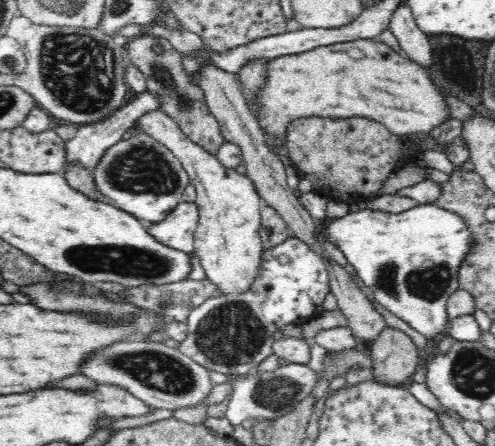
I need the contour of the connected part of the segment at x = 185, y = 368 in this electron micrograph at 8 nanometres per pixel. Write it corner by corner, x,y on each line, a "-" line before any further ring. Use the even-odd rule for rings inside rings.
132,340
126,342
117,342
110,345
109,348
103,348
94,353
82,366
81,374
88,376
91,380
98,383
115,384
122,388
127,388
136,398
143,400
152,408
162,408
166,410
193,409
204,405
206,410
210,404
207,404
207,396
213,389
209,372
190,357
183,355
178,349
164,345
163,342
156,343
150,340

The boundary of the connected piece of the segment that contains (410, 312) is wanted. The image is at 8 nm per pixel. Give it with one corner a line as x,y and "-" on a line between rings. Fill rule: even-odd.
435,202
420,203
398,214
388,214
380,210
360,210
332,221
328,230
320,235
320,240
324,236
329,236
342,250
347,262
352,264
363,283
370,286
375,299
384,308
407,322
427,341
440,341
442,337
449,336
447,300
459,288
459,268
462,261
476,247
476,239
470,233
470,226
465,224
458,212
440,208

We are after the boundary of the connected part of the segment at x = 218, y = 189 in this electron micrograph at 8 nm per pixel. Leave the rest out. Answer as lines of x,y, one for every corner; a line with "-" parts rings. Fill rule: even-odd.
158,109
137,120
135,130
148,134
170,149
186,170
189,182
194,185
199,221
195,228
193,253
200,259
207,277
227,296
250,290
262,261
262,200
253,181
236,169
226,168
212,153
191,142
175,120

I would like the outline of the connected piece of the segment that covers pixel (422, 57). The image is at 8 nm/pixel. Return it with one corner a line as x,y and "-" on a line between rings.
400,5
391,16
388,26
398,39
400,50
424,68
433,65
433,50
428,35
424,34
410,12
410,7

